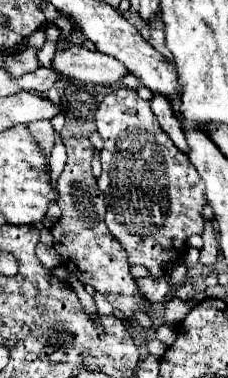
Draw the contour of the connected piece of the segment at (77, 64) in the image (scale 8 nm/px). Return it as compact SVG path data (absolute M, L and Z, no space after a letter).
M69 47L59 51L53 59L53 69L57 73L69 75L71 79L103 85L117 83L123 75L129 73L117 59L99 51L87 51L83 47Z

